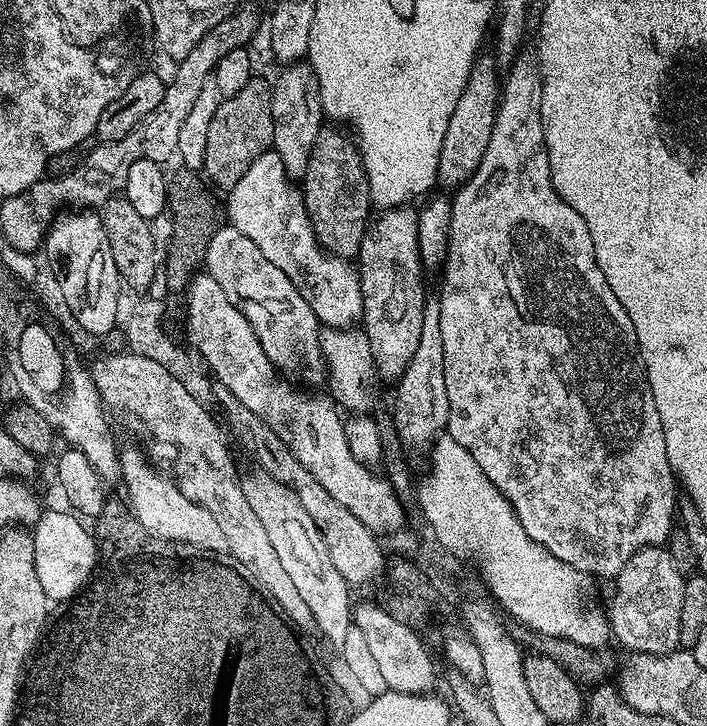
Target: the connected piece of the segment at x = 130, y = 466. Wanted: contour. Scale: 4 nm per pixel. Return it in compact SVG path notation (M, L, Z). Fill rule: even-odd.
M124 448L120 453L120 479L125 488L126 498L134 502L143 524L164 536L193 540L198 544L207 544L211 548L224 548L224 536L220 528L201 504L195 504L179 490L175 479L167 480L160 472L148 465L148 460L136 448Z

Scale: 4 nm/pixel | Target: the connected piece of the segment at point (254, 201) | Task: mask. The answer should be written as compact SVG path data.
M269 150L254 158L254 166L238 178L227 196L227 223L242 230L242 234L262 250L264 257L294 282L298 294L306 298L321 325L329 329L351 329L361 323L364 299L359 271L349 261L324 251L316 241L306 214L303 191L288 179L282 158L278 158L276 151Z

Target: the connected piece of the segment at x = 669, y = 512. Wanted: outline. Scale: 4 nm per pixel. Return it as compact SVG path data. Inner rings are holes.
M527 54L517 56L502 82L496 121L486 154L482 154L476 173L451 197L448 255L442 265L444 285L438 293L446 398L450 402L446 432L454 438L454 442L458 442L458 446L466 446L466 450L470 450L470 458L482 466L482 474L486 474L486 478L490 478L490 482L494 482L496 489L508 499L514 514L518 514L518 520L522 522L522 529L534 538L536 544L589 577L615 578L622 566L638 554L638 550L667 545L674 531L672 519L675 521L678 516L678 481L672 475L670 458L666 458L666 434L662 434L662 418L658 418L658 406L654 406L648 367L644 365L640 353L634 322L630 322L630 314L626 314L622 302L614 298L614 290L610 290L606 274L598 270L598 262L594 258L594 238L590 238L590 230L586 230L582 214L578 214L578 210L574 210L574 206L567 204L554 190L540 113L541 94L539 63Z

